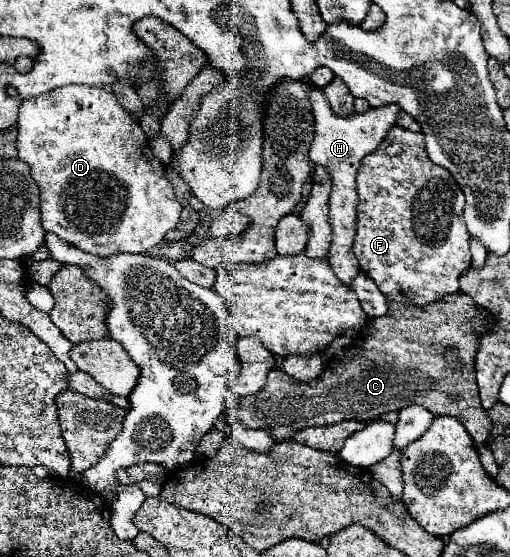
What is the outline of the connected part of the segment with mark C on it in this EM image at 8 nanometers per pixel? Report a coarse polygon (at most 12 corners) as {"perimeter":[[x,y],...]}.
{"perimeter":[[392,301],[358,349],[300,383],[274,369],[250,429],[368,423],[422,405],[474,443],[486,311]]}

